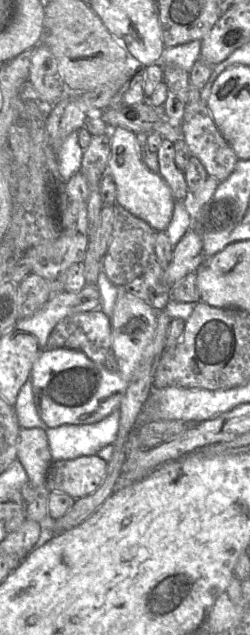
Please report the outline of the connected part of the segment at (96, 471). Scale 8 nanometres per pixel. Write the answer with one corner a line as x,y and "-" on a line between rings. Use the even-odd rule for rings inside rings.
97,455
53,461
47,473
47,488
50,491
66,493
74,499
86,497
103,484
107,475
107,466
108,463

